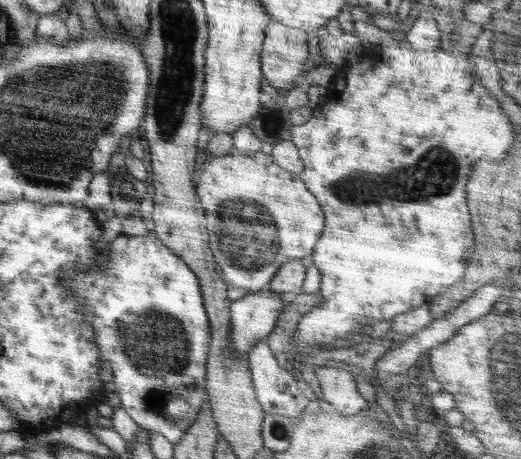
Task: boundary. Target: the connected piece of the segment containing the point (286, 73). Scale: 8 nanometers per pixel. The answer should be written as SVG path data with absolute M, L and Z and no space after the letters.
M270 22L265 29L260 62L262 76L271 87L287 90L295 87L293 83L310 62L305 29Z

